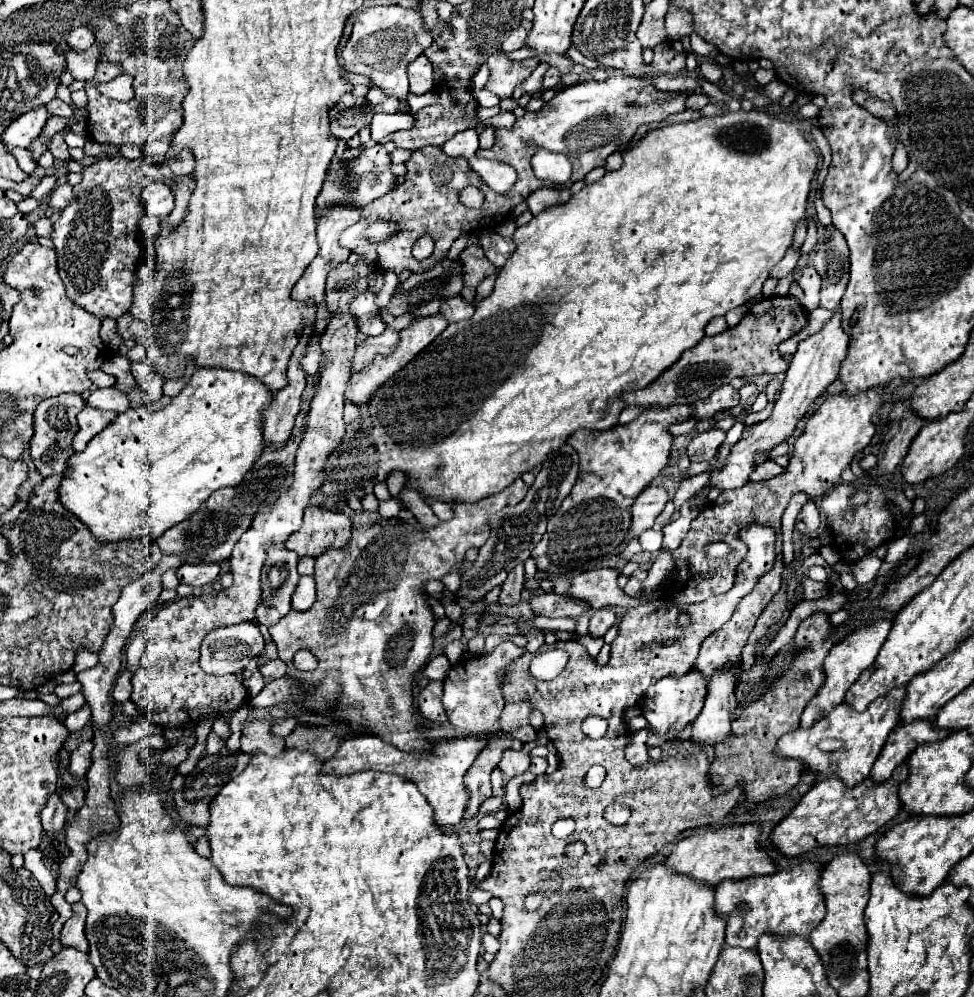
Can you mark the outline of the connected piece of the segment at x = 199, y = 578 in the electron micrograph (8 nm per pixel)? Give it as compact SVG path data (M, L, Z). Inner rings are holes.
M182 565L178 567L176 575L180 583L188 583L192 587L202 587L206 583L212 583L218 579L220 567L218 565Z

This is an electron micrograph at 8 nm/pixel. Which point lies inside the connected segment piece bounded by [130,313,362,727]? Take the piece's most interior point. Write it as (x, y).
(171, 689)

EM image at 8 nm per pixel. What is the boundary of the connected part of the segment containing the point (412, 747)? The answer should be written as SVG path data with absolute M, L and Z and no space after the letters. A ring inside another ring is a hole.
M516 479L498 495L484 497L476 503L452 501L450 507L454 517L450 521L440 521L434 527L414 527L402 519L382 519L378 511L354 511L350 543L344 549L332 547L326 551L326 555L316 559L316 603L308 611L292 609L280 619L278 625L270 627L270 635L278 647L278 657L288 665L288 675L302 681L304 685L316 685L314 695L304 701L304 707L342 721L350 721L354 731L358 729L384 735L386 743L392 743L402 751L424 751L428 739L422 733L416 733L420 713L412 705L414 675L428 663L434 647L432 627L436 619L428 603L428 595L424 593L424 585L430 579L442 579L448 573L462 575L460 565L464 561L464 553L470 547L482 547L488 539L488 515L500 511L506 505L520 503L526 491L528 485L522 483L522 479ZM298 649L308 649L318 657L318 667L314 671L296 673L292 657Z

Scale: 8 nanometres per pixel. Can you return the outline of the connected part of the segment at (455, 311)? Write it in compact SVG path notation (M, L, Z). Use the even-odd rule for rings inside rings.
M460 295L444 299L442 307L440 307L440 315L446 317L448 323L456 323L456 321L464 321L470 319L474 315L474 305L466 303Z

